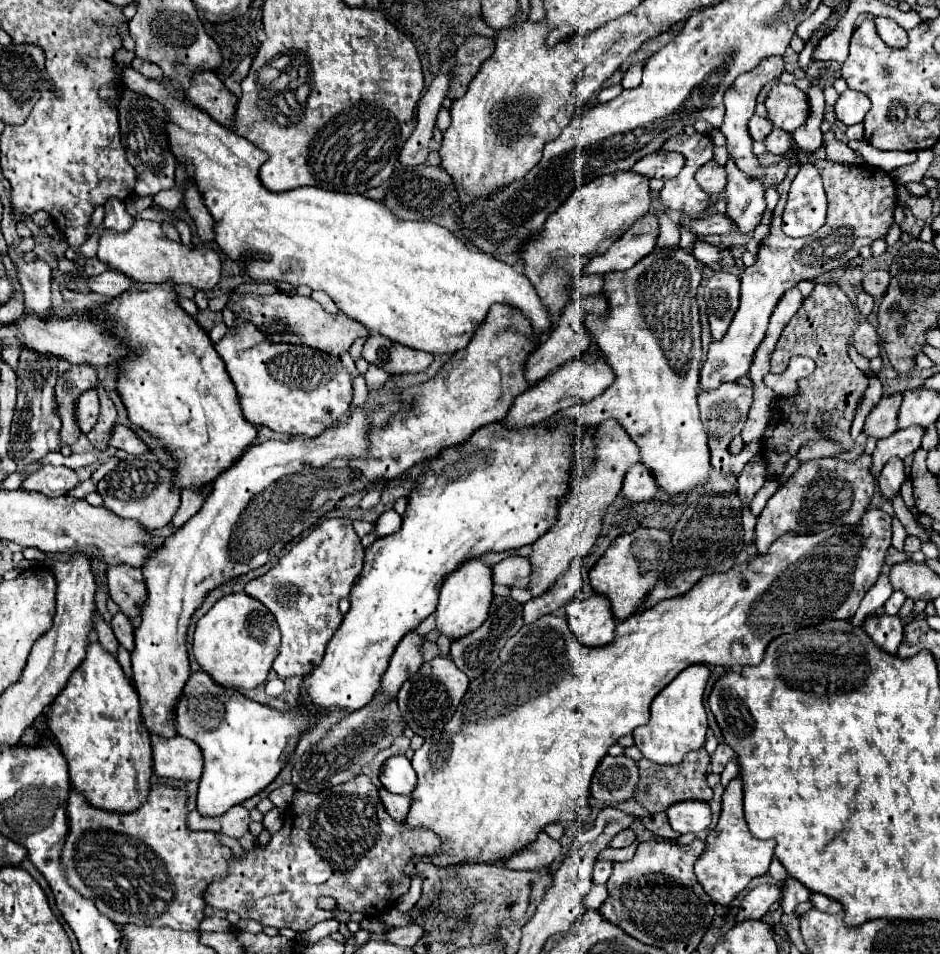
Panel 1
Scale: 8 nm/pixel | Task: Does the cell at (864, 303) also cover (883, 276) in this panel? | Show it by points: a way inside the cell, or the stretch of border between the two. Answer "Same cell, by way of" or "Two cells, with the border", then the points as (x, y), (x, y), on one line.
Two cells, with the border (862, 291), (868, 293), (868, 295), (871, 295), (873, 298), (876, 299)

